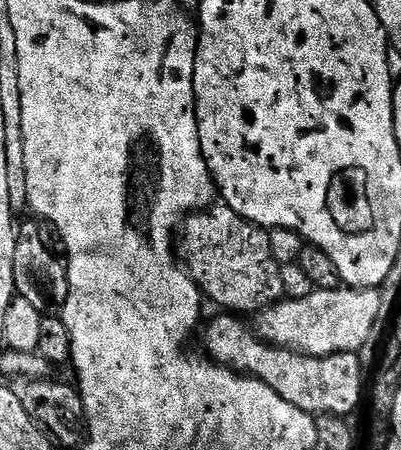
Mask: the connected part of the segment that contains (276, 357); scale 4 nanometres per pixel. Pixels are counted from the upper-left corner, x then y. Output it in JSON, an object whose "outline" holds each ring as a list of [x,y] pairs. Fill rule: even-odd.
{"outline":[[[229,311],[219,312],[219,317],[214,317],[210,322],[205,322],[202,333],[201,348],[213,360],[225,363],[229,368],[245,373],[247,377],[255,377],[260,383],[272,387],[280,399],[285,399],[287,403],[292,403],[292,407],[300,407],[300,411],[311,415],[321,415],[330,413],[334,417],[343,419],[349,418],[349,413],[354,413],[358,409],[358,404],[362,401],[362,361],[358,353],[333,353],[327,357],[308,357],[305,353],[299,353],[297,349],[288,349],[284,345],[271,344],[268,340],[263,340],[252,328],[249,320],[235,315]]]}

